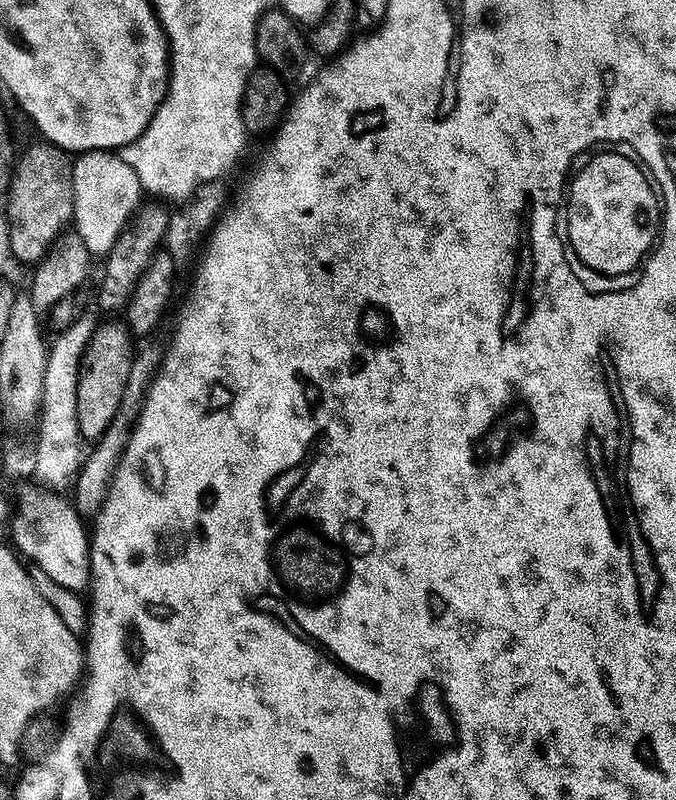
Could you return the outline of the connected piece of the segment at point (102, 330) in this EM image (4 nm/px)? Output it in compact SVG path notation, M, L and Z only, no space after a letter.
M114 322L97 325L80 359L76 378L75 410L82 437L96 442L110 425L123 398L128 374L136 353L126 329Z

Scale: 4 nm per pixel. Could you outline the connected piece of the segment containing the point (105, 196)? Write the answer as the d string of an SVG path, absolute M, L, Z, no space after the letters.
M115 151L82 152L72 165L72 184L74 231L84 240L89 253L106 254L141 207L138 174Z

